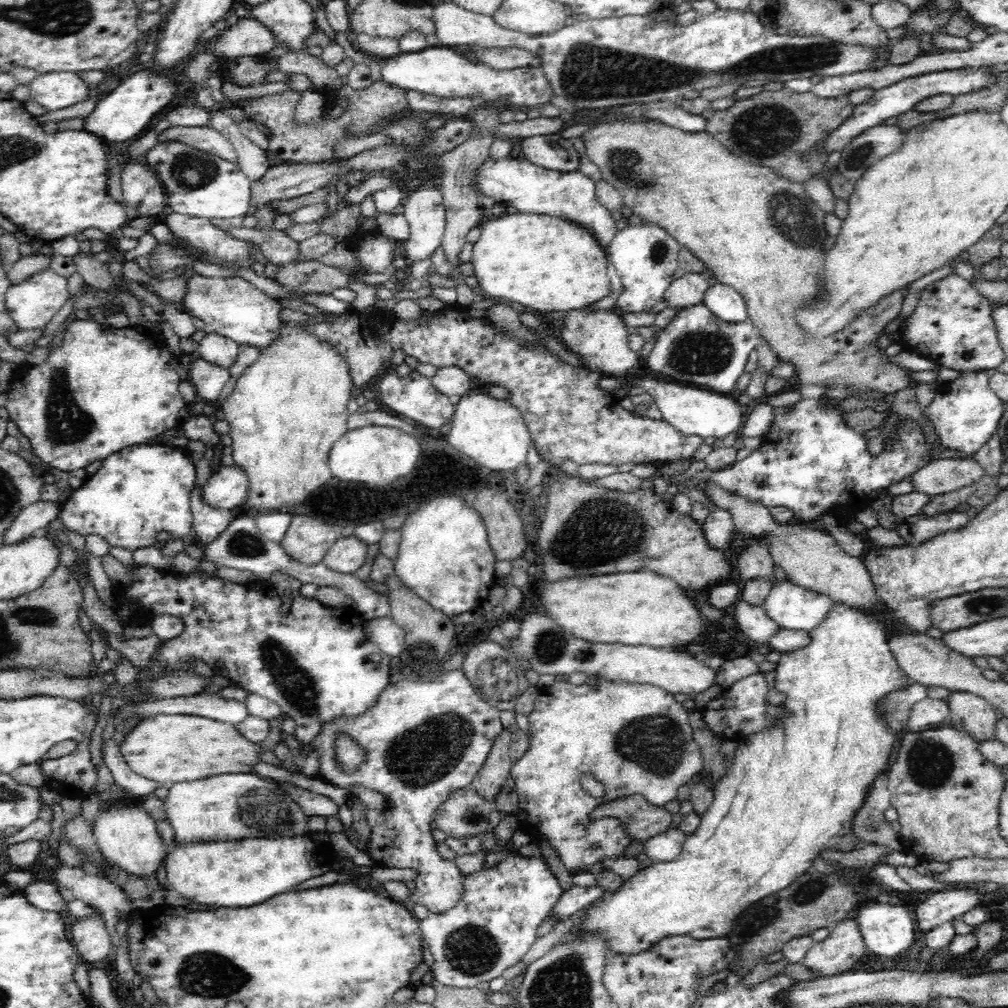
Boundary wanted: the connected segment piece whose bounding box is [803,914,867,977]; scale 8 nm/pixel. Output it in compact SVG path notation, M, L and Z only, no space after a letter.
M849 914L829 929L828 938L812 945L803 963L816 977L832 976L852 971L866 948L858 918Z

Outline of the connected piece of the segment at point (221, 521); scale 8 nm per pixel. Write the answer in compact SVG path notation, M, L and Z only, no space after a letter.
M197 484L190 492L190 510L194 528L192 540L202 548L219 538L234 520L231 510L208 506L203 501L202 487Z

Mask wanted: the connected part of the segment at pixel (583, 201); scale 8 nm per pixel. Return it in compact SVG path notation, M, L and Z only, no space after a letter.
M488 156L474 176L474 185L482 197L492 196L495 202L510 202L518 212L548 214L582 223L599 239L599 245L606 251L618 231L611 212L598 202L595 183L579 171L560 172L536 166L528 159L506 156L498 160Z

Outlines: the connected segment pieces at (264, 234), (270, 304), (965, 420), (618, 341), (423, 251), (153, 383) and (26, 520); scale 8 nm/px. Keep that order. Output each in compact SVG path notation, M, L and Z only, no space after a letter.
M240 227L227 230L227 233L234 238L258 244L267 260L279 267L283 264L292 264L301 257L299 242L292 239L284 230Z
M194 274L187 282L188 292L182 304L190 310L190 315L204 321L210 332L225 336L239 344L239 346L255 346L258 350L265 350L266 346L276 339L276 332L280 330L281 318L288 312L276 299L270 298L265 292L258 290L251 282L242 280L242 277L204 278Z
M985 372L965 373L950 383L941 385L936 391L934 402L922 413L934 424L940 444L950 450L958 450L966 456L976 454L997 432L1000 418L1005 409L1002 399L989 386Z
M575 309L568 312L564 318L566 328L560 330L560 338L574 354L578 354L584 364L594 371L598 368L603 374L622 374L640 364L642 357L628 347L627 324L621 318L619 311Z
M432 178L424 182L415 191L408 193L407 202L404 206L404 216L410 223L410 238L405 240L404 254L407 262L413 263L417 260L426 260L441 245L443 234L446 228L445 206L441 191L440 180Z
M74 319L66 329L63 341L57 349L54 349L45 361L40 364L30 365L29 369L24 372L20 379L13 380L10 383L9 393L5 407L9 412L9 418L16 422L18 430L22 436L26 436L30 440L32 454L40 458L41 462L58 468L64 472L72 472L78 468L86 468L95 460L104 460L105 457L122 450L123 448L145 443L146 440L158 438L168 430L180 428L183 421L180 418L180 410L188 406L188 403L180 397L178 392L178 384L183 381L183 377L176 372L178 362L174 358L174 354L168 351L160 340L158 335L140 334L134 329L128 328L112 328L112 330L104 330L99 323L91 320Z
M42 499L25 506L4 533L4 545L24 541L31 538L32 534L41 532L49 526L51 521L58 518L60 510L61 505L58 503L46 502Z

